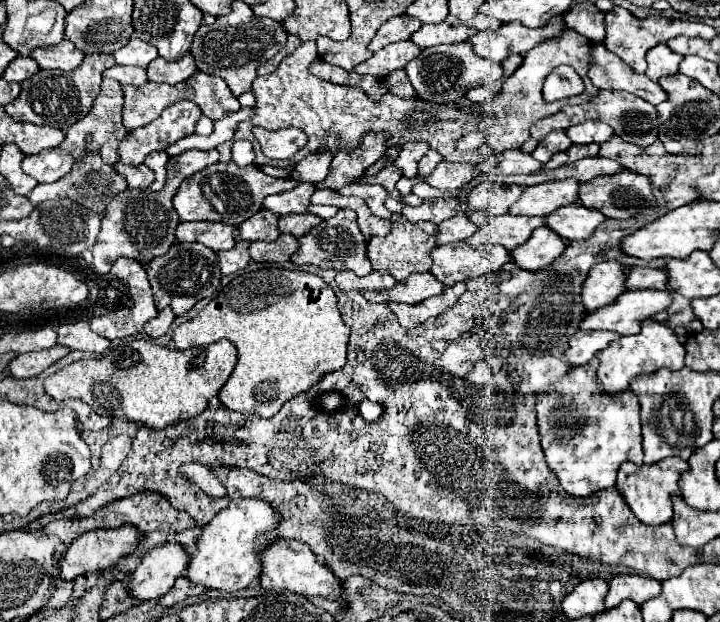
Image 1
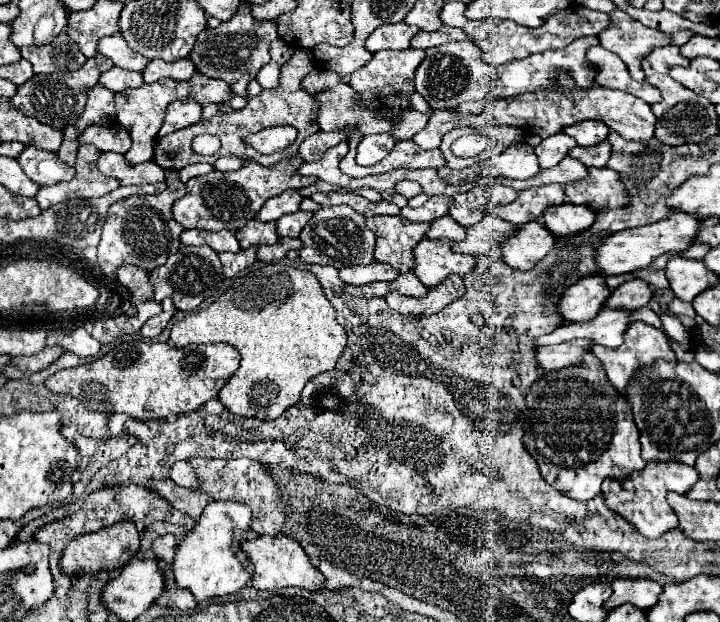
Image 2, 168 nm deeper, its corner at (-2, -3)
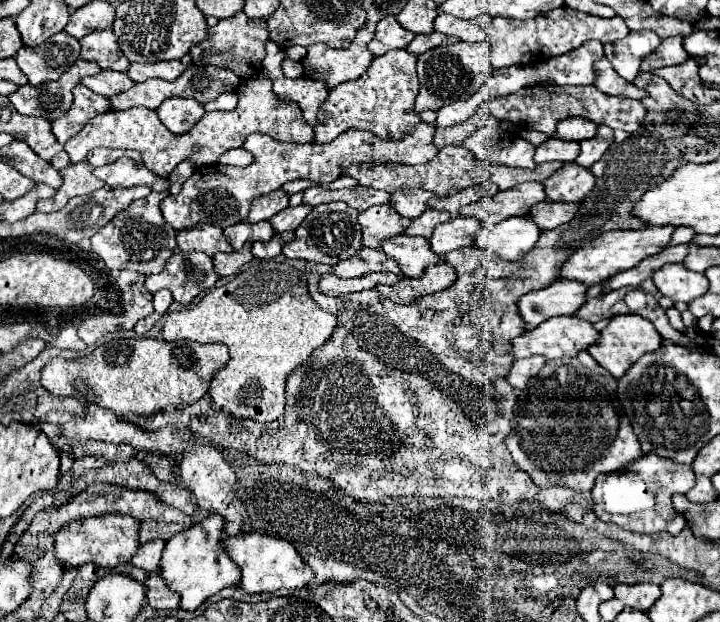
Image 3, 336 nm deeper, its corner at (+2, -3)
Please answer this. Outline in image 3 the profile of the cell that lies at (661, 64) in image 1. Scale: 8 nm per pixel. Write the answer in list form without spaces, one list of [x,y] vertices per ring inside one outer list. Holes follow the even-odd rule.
[[[668,37],[668,39],[662,39],[658,49],[642,61],[640,69],[652,71],[666,65],[680,65],[686,59],[688,59],[688,53],[684,49],[684,37]]]

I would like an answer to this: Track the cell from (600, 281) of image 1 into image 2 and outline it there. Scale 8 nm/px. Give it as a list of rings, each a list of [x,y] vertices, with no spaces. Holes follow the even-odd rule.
[[[588,275],[564,291],[558,309],[564,321],[586,321],[600,313],[608,295],[610,287],[606,285],[606,277]]]

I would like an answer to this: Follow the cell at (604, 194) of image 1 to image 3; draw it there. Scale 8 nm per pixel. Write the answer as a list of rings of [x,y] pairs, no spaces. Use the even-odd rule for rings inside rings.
[[[578,163],[562,165],[552,177],[544,179],[544,191],[550,201],[566,201],[566,203],[580,203],[584,195],[588,195],[594,187],[594,175],[580,167]]]

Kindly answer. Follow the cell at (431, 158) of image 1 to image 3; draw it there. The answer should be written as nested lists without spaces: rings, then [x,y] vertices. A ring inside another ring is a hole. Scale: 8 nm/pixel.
[[[418,123],[414,129],[402,137],[400,141],[378,139],[378,135],[360,129],[346,129],[334,141],[318,145],[318,143],[280,143],[264,133],[248,135],[243,148],[254,156],[254,163],[248,167],[232,167],[232,165],[210,165],[200,167],[194,175],[182,185],[178,195],[168,195],[160,203],[160,211],[176,231],[190,229],[198,223],[214,223],[216,227],[228,227],[246,219],[250,211],[250,203],[256,195],[266,195],[274,189],[280,189],[286,181],[294,179],[310,179],[314,183],[330,183],[338,179],[346,167],[352,163],[404,163],[404,165],[420,165],[428,159],[436,157],[438,147],[432,143],[434,125]]]

